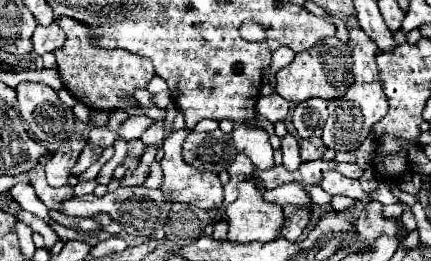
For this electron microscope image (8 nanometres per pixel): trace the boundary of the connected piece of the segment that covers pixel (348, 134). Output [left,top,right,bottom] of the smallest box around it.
[322,16,388,152]

